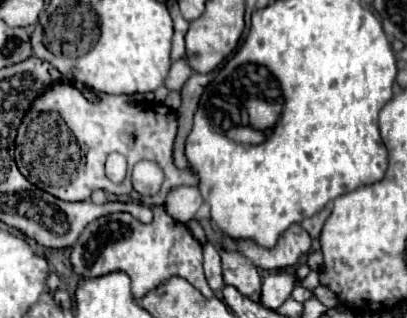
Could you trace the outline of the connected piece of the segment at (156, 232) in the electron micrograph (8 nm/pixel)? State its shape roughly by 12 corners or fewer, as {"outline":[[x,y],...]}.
{"outline":[[155,208],[93,220],[71,264],[81,278],[127,272],[135,298],[171,276],[213,298],[203,248]]}

